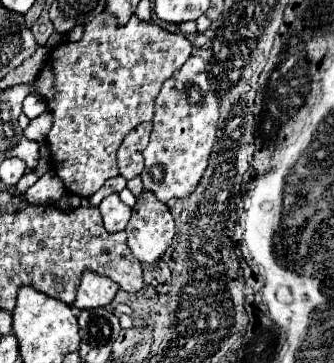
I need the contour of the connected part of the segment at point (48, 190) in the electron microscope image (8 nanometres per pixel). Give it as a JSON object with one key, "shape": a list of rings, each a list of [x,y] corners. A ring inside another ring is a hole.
{"shape":[[[49,169],[45,175],[39,177],[39,181],[33,187],[27,189],[25,197],[31,203],[57,203],[65,193],[67,189],[59,175],[53,169]]]}

